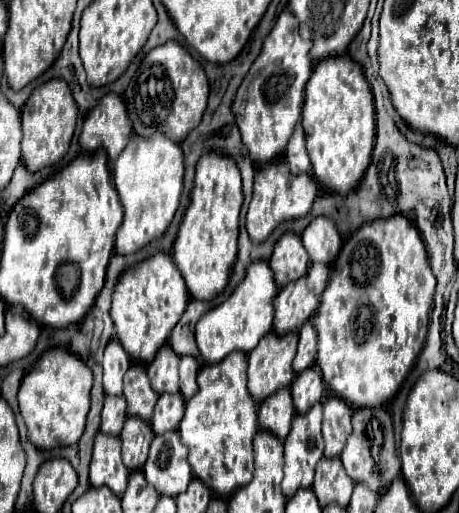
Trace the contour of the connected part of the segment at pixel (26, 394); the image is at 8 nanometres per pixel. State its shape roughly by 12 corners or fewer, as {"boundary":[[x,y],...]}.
{"boundary":[[48,348],[24,376],[20,414],[40,450],[80,440],[90,368]]}

